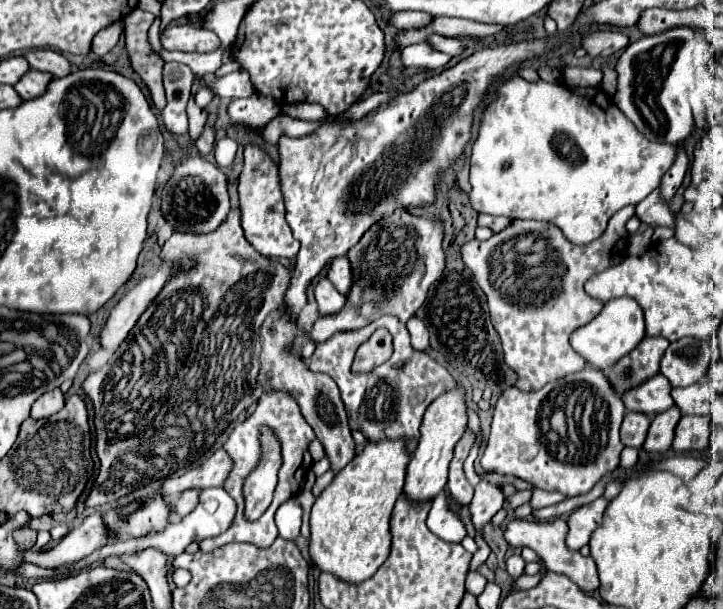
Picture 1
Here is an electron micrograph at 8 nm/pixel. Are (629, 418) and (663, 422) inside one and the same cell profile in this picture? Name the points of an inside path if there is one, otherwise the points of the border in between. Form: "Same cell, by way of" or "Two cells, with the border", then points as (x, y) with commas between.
Two cells, with the border (643, 448), (644, 441), (646, 440), (652, 419)

